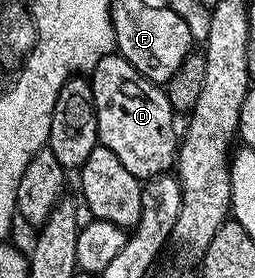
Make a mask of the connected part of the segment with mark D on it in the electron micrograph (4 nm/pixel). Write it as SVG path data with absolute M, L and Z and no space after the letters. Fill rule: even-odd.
M118 55L102 57L95 64L94 69L90 70L89 80L93 91L93 99L95 100L99 145L104 149L113 151L113 155L117 155L117 159L121 159L121 163L125 163L125 168L134 177L148 179L159 174L166 174L177 161L176 114L171 108L166 92L160 86L141 76L125 58Z

